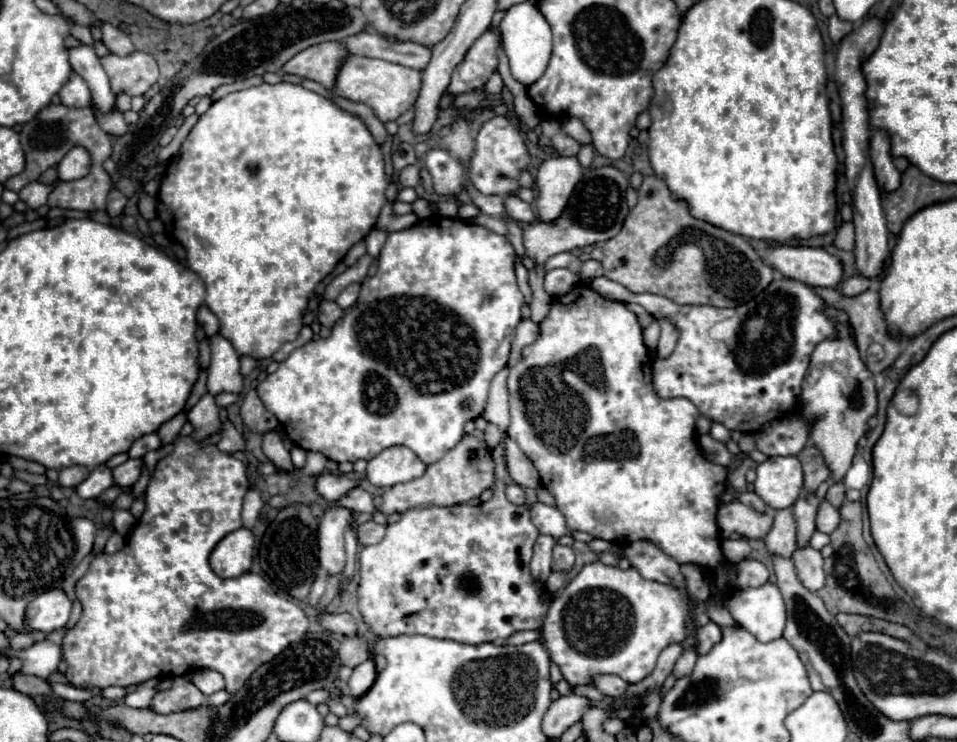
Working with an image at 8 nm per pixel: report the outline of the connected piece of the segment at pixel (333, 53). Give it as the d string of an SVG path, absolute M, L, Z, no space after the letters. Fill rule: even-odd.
M319 43L297 53L291 61L287 61L287 65L283 65L283 71L303 79L319 81L321 85L333 89L335 73L339 71L343 57L347 57L347 49L343 49L343 43Z

